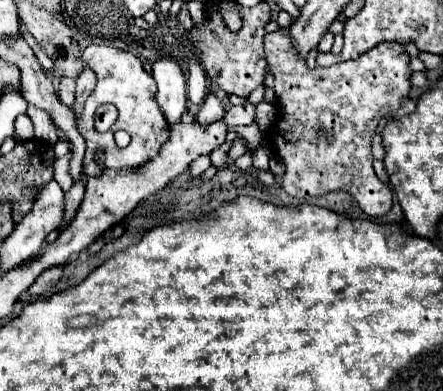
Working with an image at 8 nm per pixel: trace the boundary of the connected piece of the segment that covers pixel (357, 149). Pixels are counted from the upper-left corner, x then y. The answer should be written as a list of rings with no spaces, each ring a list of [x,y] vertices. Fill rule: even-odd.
[[[279,28],[277,32],[265,34],[265,58],[269,68],[275,74],[275,94],[277,94],[277,118],[265,132],[265,140],[277,158],[285,164],[285,174],[281,178],[281,186],[289,196],[295,198],[311,198],[323,196],[333,190],[347,190],[355,196],[357,204],[371,218],[379,218],[391,210],[391,190],[385,182],[381,182],[373,170],[371,156],[371,138],[375,136],[377,124],[383,116],[395,112],[405,96],[409,96],[409,56],[405,56],[405,46],[387,42],[379,44],[357,60],[337,62],[329,68],[315,66],[313,70],[299,56],[299,50],[293,44],[289,28]]]

